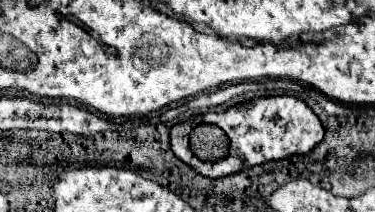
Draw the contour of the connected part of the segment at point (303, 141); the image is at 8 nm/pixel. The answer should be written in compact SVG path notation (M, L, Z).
M282 95L282 97L260 97L252 99L242 105L234 105L234 109L228 109L221 113L207 113L204 123L214 124L226 135L224 143L218 147L224 147L220 153L192 153L188 133L197 126L194 121L178 123L170 129L170 145L174 155L184 161L190 167L190 159L200 159L206 163L202 167L202 175L210 179L220 179L244 169L250 169L254 165L262 165L268 161L278 161L290 155L302 155L310 153L314 145L318 145L324 139L324 127L320 119L314 115L314 111L298 97Z

